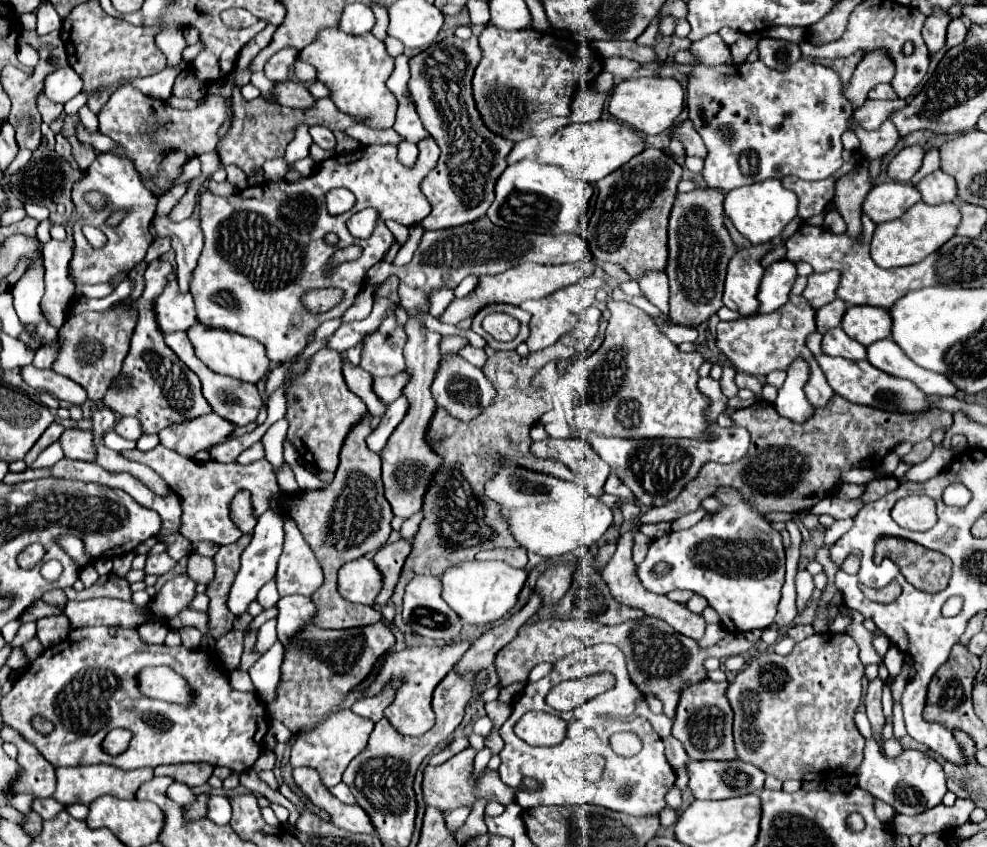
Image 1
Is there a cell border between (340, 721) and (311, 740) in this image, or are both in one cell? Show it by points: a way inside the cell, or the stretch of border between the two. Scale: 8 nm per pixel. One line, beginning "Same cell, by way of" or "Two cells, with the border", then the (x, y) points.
Same cell, by way of (324, 730)

